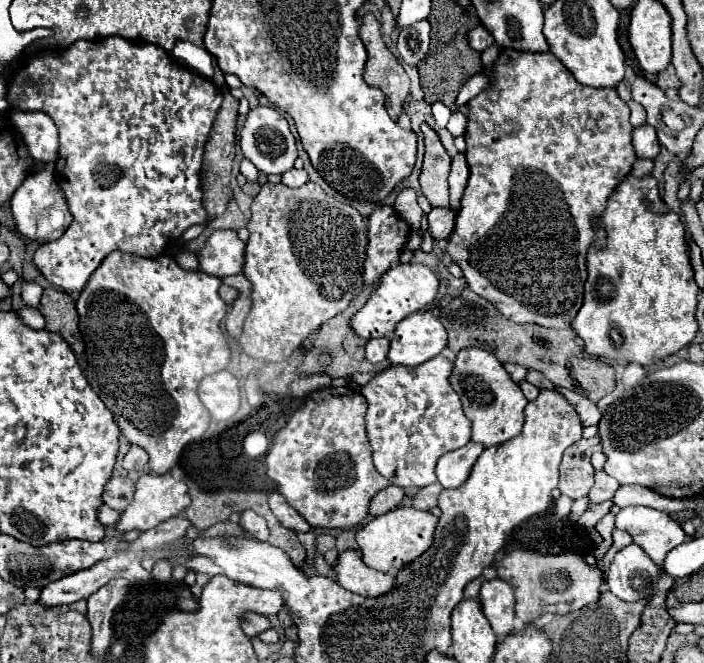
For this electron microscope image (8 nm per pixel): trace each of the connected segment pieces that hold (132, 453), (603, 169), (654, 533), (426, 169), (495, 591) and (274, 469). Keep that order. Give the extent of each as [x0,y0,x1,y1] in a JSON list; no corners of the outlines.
[[123,446,147,472],[447,50,635,330],[615,506,687,566],[421,124,451,208],[479,578,515,636],[265,388,389,528]]

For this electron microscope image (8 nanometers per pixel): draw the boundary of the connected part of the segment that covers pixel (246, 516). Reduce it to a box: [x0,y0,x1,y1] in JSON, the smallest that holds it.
[239,510,269,542]

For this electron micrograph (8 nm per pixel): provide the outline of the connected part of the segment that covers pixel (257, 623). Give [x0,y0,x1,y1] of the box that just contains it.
[241,614,271,638]

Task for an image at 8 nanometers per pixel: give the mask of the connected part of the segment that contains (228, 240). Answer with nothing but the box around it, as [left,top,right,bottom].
[199,230,245,278]

